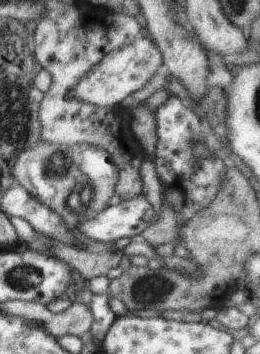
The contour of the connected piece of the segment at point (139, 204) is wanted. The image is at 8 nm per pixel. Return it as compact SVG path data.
M143 194L106 207L95 218L84 220L78 232L88 240L113 244L122 238L139 239L154 218L154 208Z

